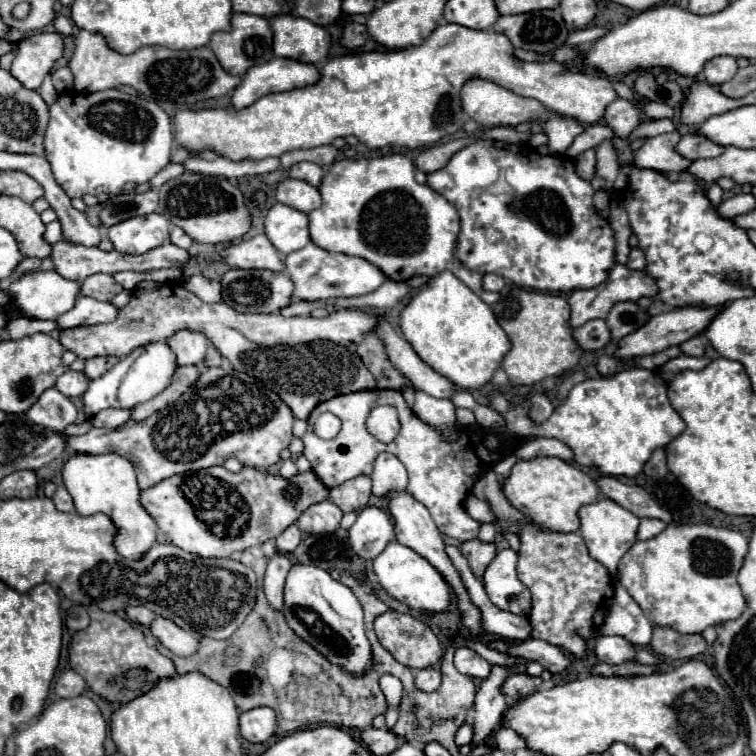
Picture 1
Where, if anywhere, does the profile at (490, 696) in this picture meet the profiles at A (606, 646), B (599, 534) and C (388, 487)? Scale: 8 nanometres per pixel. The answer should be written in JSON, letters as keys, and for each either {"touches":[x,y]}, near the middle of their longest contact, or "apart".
{"A":"apart","B":"apart","C":"apart"}

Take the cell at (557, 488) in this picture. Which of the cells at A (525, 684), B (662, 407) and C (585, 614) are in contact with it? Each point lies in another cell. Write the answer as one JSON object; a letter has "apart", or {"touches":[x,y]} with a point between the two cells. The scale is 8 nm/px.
{"A":"apart","B":{"touches":[580,466]},"C":{"touches":[552,530]}}

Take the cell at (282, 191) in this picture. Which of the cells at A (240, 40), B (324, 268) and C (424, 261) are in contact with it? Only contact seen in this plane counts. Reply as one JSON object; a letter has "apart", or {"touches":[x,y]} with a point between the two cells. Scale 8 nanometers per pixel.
{"A":"apart","B":"apart","C":{"touches":[321,201]}}

